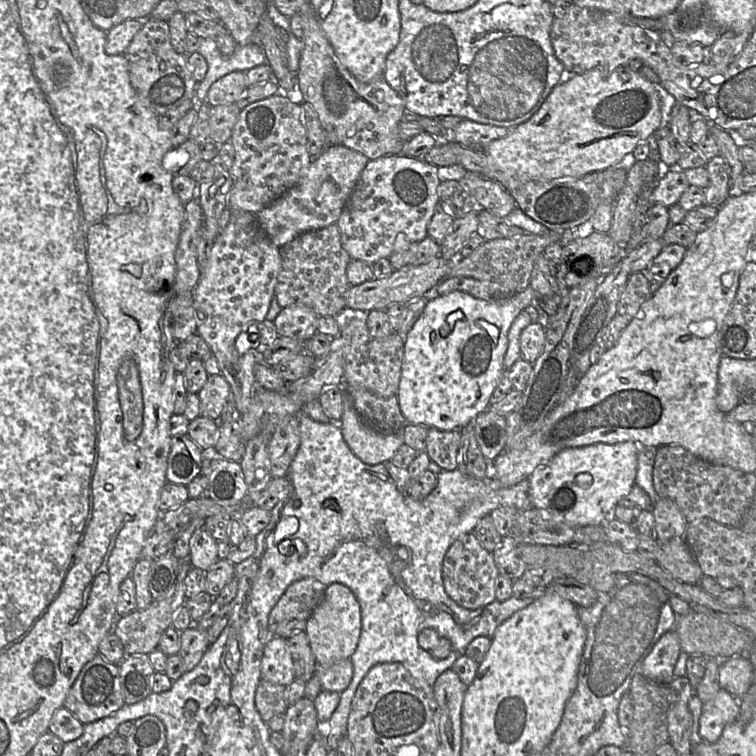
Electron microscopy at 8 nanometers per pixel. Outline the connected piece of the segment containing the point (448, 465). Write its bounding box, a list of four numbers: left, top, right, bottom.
[425,428,460,471]

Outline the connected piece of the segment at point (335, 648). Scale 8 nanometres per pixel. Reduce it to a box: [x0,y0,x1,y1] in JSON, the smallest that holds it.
[304,583,361,701]

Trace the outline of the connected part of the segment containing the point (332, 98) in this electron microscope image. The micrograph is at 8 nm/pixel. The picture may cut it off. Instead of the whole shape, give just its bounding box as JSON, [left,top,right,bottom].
[297,3,406,160]

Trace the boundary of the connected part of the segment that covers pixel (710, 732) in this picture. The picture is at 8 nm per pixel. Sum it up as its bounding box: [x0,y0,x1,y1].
[699,688,740,744]

